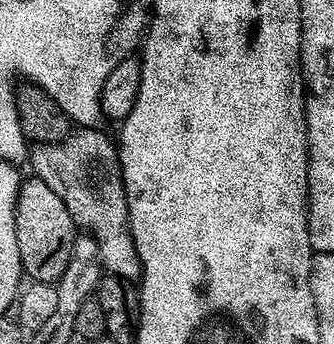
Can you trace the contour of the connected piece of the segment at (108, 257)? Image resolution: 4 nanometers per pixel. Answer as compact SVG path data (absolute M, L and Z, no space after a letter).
M77 128L61 142L46 142L32 147L32 173L71 212L74 227L91 235L97 242L102 267L110 275L126 280L141 277L141 261L129 231L129 209L125 199L125 186L121 182L121 163L117 161L117 146L97 128Z

